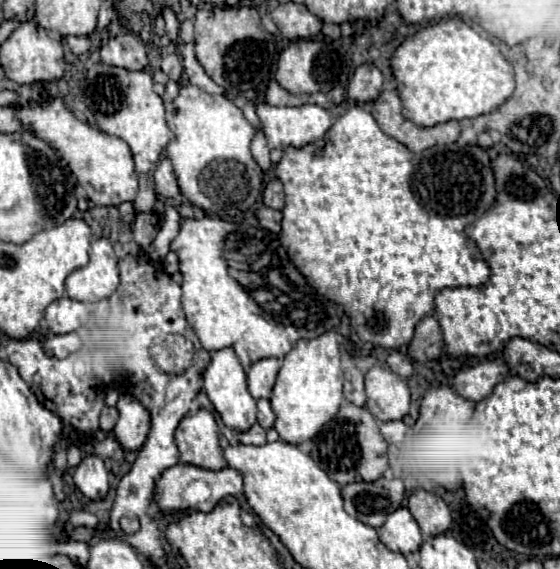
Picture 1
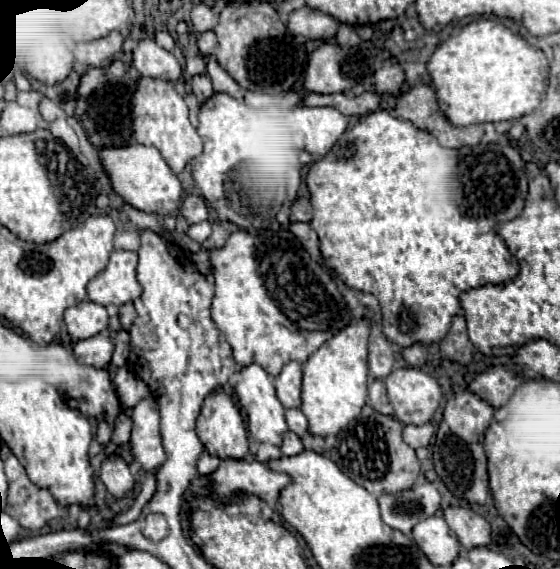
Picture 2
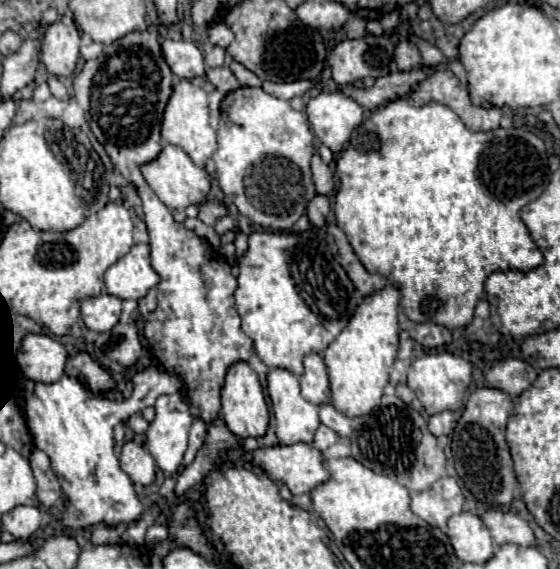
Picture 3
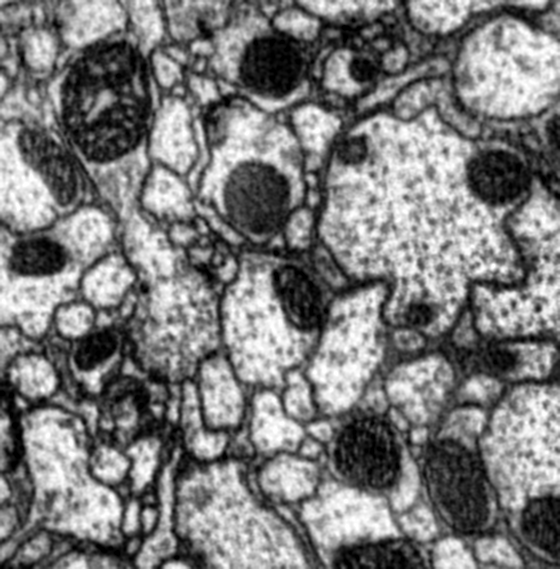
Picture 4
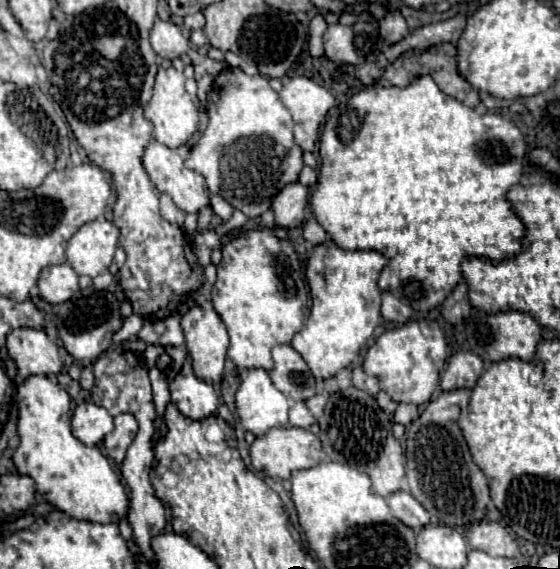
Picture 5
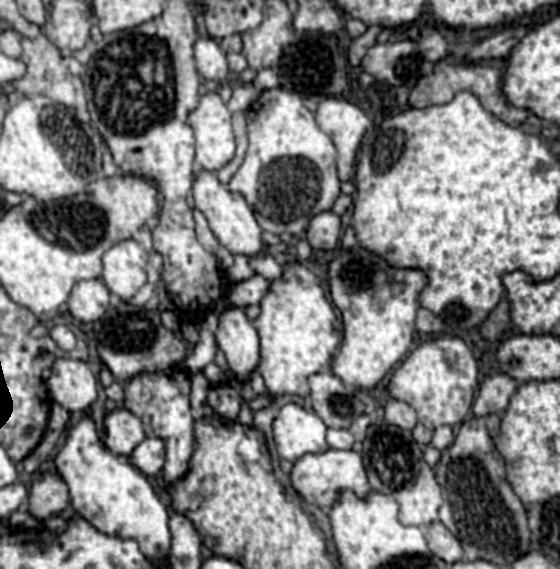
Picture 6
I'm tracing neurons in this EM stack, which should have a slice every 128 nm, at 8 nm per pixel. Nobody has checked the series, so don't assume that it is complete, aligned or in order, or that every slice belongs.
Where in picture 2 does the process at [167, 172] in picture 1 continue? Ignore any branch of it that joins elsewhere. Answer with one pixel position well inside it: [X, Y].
[193, 209]

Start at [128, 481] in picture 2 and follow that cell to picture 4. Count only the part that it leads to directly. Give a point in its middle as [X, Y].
[108, 463]

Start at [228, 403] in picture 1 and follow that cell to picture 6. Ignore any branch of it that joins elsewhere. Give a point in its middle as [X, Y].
[296, 432]

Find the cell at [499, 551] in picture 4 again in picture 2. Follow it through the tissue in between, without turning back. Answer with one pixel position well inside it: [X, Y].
[473, 532]

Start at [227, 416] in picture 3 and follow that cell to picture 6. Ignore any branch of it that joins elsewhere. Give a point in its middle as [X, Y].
[238, 338]

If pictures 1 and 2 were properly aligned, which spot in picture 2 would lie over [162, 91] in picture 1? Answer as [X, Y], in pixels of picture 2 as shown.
[186, 95]

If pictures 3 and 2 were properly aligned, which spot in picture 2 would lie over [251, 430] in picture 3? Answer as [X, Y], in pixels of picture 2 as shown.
[228, 439]

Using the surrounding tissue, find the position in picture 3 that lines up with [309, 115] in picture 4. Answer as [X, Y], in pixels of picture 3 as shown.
[328, 105]

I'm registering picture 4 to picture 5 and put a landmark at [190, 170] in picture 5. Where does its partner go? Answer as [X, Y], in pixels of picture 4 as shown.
[198, 202]

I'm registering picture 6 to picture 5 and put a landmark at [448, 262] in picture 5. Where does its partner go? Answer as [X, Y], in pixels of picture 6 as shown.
[484, 285]

